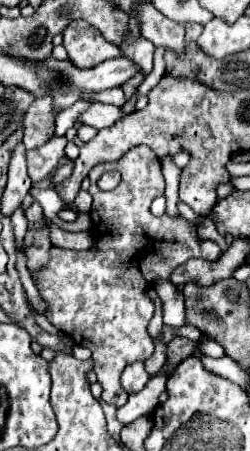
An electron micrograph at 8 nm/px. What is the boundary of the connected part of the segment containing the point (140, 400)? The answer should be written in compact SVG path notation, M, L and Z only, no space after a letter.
M157 374L155 378L151 378L147 382L147 386L137 392L137 394L131 394L127 404L117 408L117 420L127 426L131 424L133 420L137 420L139 416L143 414L151 414L155 410L155 406L159 404L159 394L167 388L167 380L169 380L171 374Z

